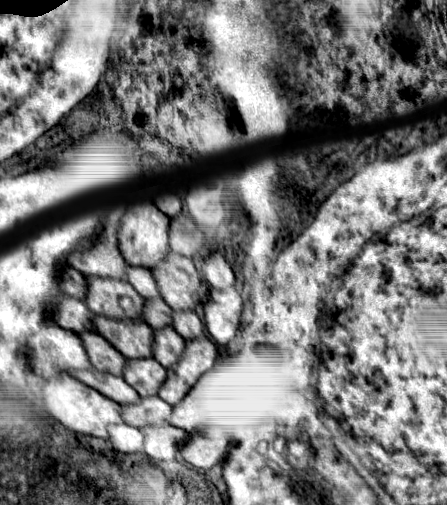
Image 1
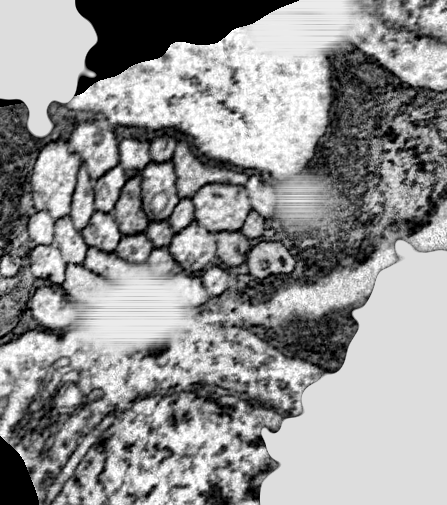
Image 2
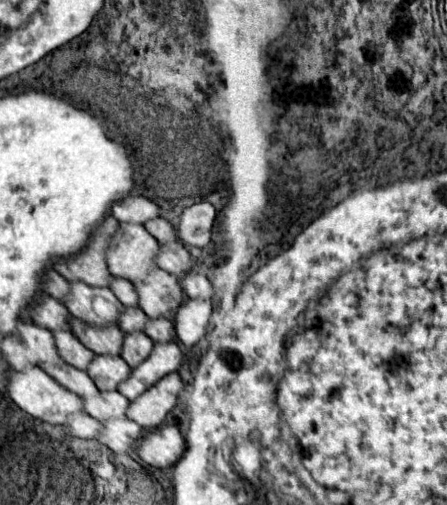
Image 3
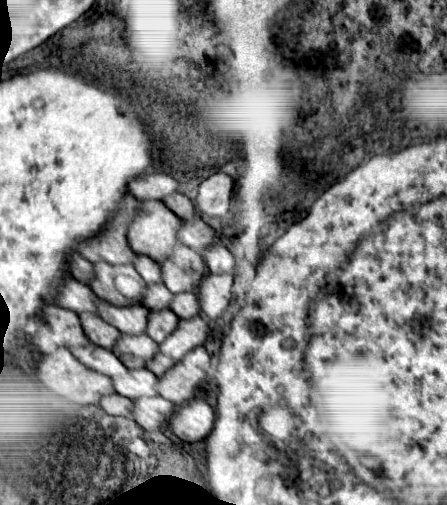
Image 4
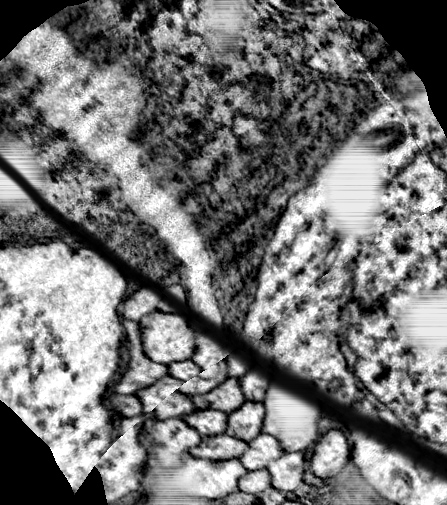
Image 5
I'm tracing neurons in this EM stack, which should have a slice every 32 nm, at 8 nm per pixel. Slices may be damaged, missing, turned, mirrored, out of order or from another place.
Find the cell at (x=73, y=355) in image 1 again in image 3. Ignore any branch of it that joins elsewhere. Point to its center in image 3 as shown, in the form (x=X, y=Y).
(x=28, y=345)

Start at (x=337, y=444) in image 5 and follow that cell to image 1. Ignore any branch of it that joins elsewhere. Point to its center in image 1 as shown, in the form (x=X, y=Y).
(x=207, y=448)

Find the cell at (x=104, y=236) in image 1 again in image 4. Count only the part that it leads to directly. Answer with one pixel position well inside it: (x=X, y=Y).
(x=113, y=248)

